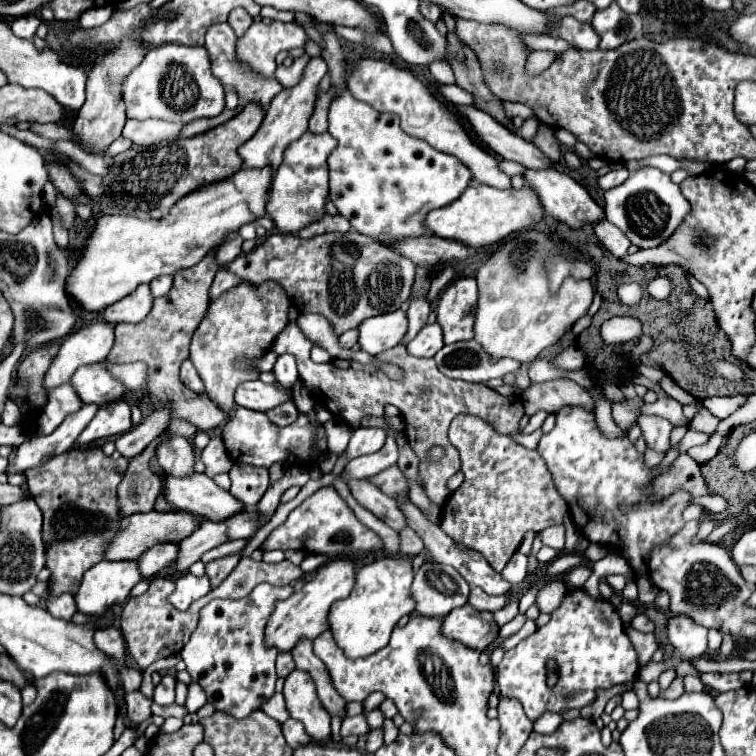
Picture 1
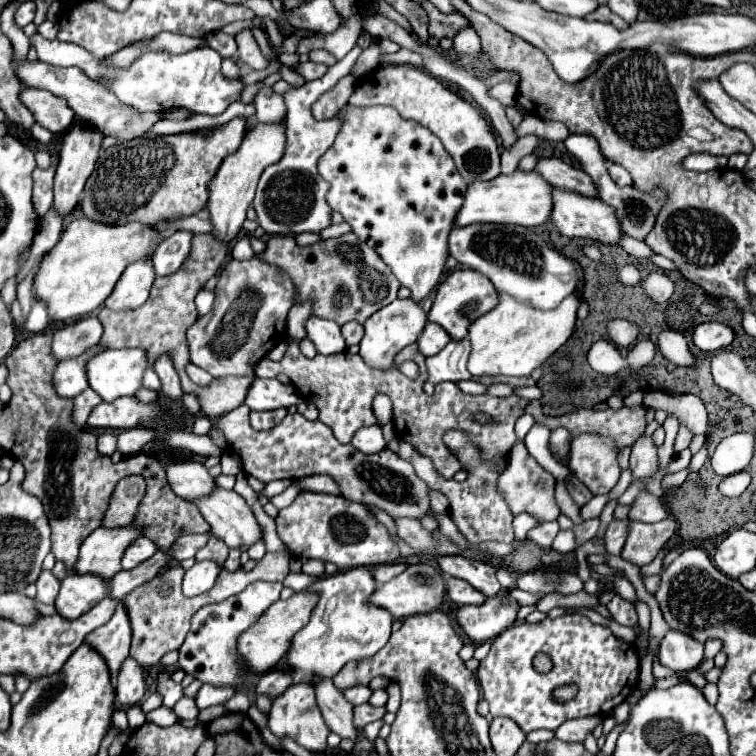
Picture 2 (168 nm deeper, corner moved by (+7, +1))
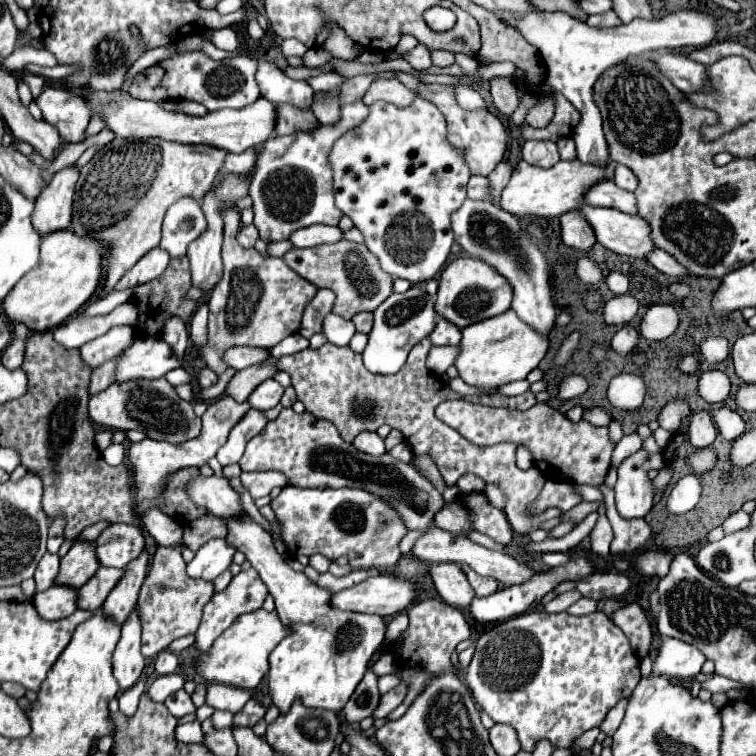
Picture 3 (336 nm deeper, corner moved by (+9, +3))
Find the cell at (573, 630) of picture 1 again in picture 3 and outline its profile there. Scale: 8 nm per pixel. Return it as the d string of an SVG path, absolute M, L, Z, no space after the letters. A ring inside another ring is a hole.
M535 611L503 621L481 635L467 669L469 675L465 671L465 683L473 699L495 723L511 725L519 733L525 751L533 751L535 741L541 737L547 737L559 749L567 749L583 731L599 727L607 711L615 707L621 697L629 697L641 679L639 657L631 649L629 639L605 617L605 613L597 611L581 617Z

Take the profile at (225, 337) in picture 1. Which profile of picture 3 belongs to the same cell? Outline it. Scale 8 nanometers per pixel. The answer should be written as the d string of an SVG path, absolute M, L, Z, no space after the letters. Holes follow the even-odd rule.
M229 209L225 215L225 241L223 241L223 277L219 279L219 285L213 287L209 297L209 329L207 329L207 343L197 345L199 357L205 361L205 365L219 375L223 375L229 365L225 363L223 355L231 347L263 347L271 349L285 337L299 331L301 315L305 305L313 299L317 293L317 287L311 285L307 279L297 275L293 269L285 265L283 259L277 257L263 257L257 249L245 249L235 239L235 229L241 229L241 217L237 209Z

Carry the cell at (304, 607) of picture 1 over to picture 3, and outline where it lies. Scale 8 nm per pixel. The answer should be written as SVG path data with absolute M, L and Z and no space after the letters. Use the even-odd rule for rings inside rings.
M253 611L237 617L229 629L225 629L213 643L207 655L197 661L197 673L211 683L225 683L241 689L255 689L269 671L269 653L285 637L285 625L281 625L277 611Z

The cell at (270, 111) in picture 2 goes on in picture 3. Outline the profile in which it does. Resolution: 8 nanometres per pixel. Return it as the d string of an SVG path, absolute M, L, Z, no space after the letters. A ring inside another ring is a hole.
M277 105L277 129L275 135L289 135L297 131L311 131L317 125L317 119L311 111L293 109L293 105Z

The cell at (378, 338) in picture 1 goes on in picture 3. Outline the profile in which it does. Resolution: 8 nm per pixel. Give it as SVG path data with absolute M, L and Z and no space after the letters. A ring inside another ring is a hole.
M413 285L405 293L391 293L389 299L383 301L373 315L373 329L363 349L363 363L371 373L379 375L397 373L407 361L407 355L413 349L413 345L417 345L423 337L427 337L433 331L437 317L433 309L433 299L425 293L425 287L421 285Z

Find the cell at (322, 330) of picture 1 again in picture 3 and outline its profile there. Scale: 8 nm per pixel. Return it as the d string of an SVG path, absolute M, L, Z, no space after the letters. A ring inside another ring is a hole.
M329 313L323 321L323 331L321 331L329 343L333 345L349 345L351 337L355 335L355 325L343 317L337 317L335 313Z

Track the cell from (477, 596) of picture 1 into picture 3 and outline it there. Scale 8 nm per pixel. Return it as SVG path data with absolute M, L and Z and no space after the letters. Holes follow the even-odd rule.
M455 563L433 565L431 577L433 577L433 583L445 603L459 607L459 609L469 607L475 593L473 593L473 587L469 585L469 581L459 565L455 565Z

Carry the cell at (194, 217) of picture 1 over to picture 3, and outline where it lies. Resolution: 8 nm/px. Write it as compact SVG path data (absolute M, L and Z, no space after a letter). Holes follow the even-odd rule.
M71 229L45 235L41 243L41 265L29 271L5 297L3 311L15 323L23 321L33 331L47 331L61 325L65 319L75 315L97 291L101 281L103 259L109 253L105 241L93 237L79 237Z

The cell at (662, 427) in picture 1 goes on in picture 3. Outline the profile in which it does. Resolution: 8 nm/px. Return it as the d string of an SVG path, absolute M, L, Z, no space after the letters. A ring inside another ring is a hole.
M639 449L619 465L619 479L615 483L617 511L625 519L645 517L653 507L653 483L647 475L651 469L665 467L663 453L647 453Z

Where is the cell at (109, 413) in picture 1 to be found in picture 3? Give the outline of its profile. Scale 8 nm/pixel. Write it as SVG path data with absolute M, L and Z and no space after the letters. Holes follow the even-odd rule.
M137 379L121 385L111 385L99 395L93 395L89 399L89 417L93 423L109 429L121 429L121 431L137 429L137 431L145 431L147 437L151 439L169 441L169 443L183 443L195 439L201 433L201 419L195 417L193 405L179 399L175 389L165 379L155 379L155 381Z

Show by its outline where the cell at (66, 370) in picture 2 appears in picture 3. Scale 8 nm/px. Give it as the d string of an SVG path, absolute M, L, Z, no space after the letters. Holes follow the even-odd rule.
M113 327L109 333L85 343L79 347L81 363L89 365L91 369L101 367L105 361L119 355L125 347L129 347L135 341L135 333L129 327Z

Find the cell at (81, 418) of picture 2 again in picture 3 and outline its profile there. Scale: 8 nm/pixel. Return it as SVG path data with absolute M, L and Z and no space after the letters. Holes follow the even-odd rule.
M115 361L103 363L99 369L91 373L91 383L89 383L89 395L101 393L101 389L107 389L113 381L113 371L115 371Z

